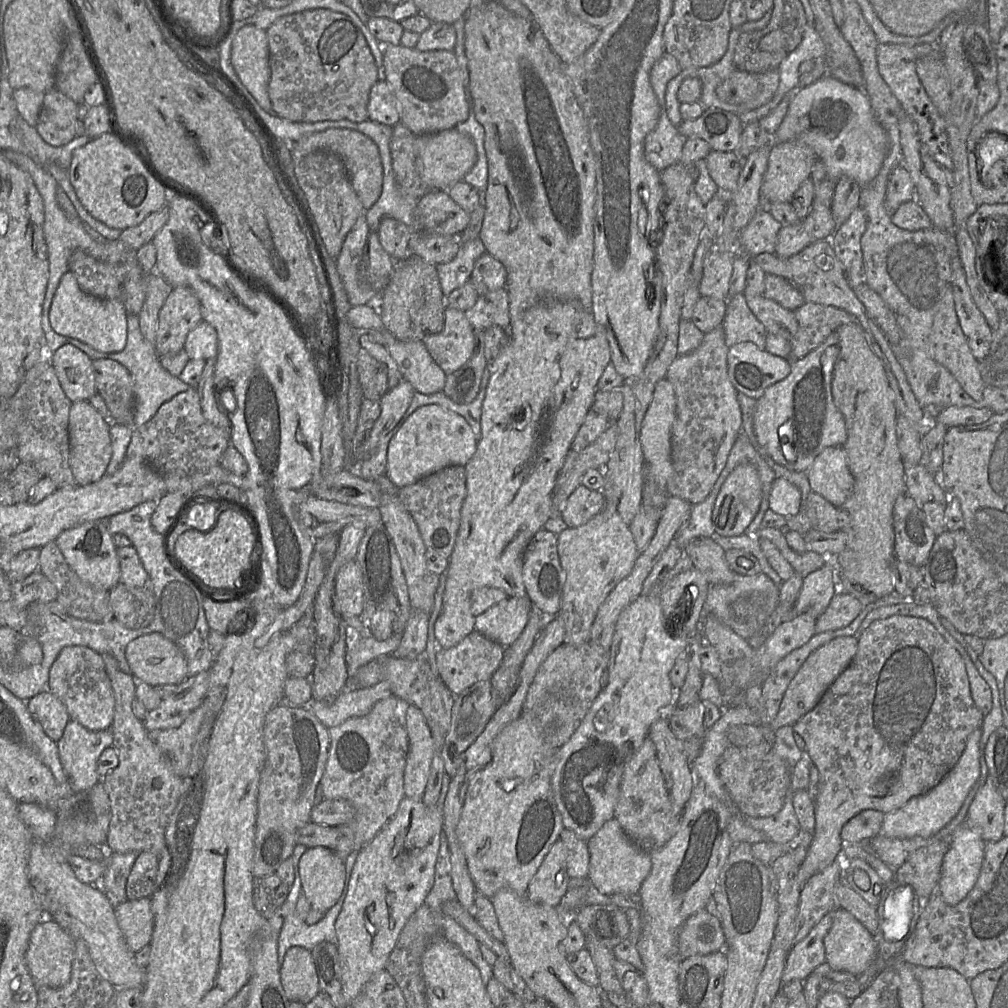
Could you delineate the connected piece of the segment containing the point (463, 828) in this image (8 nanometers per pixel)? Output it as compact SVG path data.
M523 712L495 738L491 762L469 780L456 828L475 888L488 898L503 888L526 895L532 878L564 828L551 788L559 748L553 748L544 742L530 715Z

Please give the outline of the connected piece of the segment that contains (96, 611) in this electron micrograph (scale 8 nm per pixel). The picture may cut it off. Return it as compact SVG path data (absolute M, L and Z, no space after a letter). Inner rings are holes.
M55 541L40 548L39 569L56 586L58 592L56 600L70 616L90 622L108 622L114 619L110 591L97 588L82 580L68 565Z

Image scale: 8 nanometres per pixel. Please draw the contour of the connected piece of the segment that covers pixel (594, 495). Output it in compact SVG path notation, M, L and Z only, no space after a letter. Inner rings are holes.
M580 484L567 498L561 515L568 527L579 527L600 513L605 507L602 491Z

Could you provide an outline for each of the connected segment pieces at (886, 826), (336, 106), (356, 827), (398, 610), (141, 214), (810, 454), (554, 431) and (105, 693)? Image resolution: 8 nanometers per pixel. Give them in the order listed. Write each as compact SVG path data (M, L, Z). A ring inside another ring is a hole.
M977 728L970 734L960 759L935 787L910 799L901 808L884 814L880 834L892 838L927 837L945 827L957 814L970 789L980 776L979 743L981 737L982 728Z
M328 9L298 12L277 19L266 33L270 68L268 95L274 114L289 121L306 123L368 120L370 90L382 75L361 29L348 16Z
M392 695L377 702L368 714L351 717L341 725L329 729L329 754L319 784L325 800L345 799L355 809L355 815L349 823L332 826L340 828L340 838L335 852L344 862L352 851L360 851L379 833L396 814L400 802L405 797L404 770L409 748L406 714L409 706L407 701Z
M383 523L366 528L355 560L363 577L364 607L361 617L367 628L377 640L387 640L394 634L403 634L412 614L412 606L399 556Z
M112 133L91 139L73 152L69 179L87 212L106 226L125 230L167 205L167 192L149 174L132 143Z
M836 331L816 349L801 359L791 361L791 371L783 380L768 387L757 399L753 428L759 450L772 460L793 471L807 472L815 458L829 446L842 447L847 440L845 420L832 396L834 366L839 354L839 338Z
M541 300L510 321L508 339L495 361L488 366L490 378L482 404L481 438L477 450L465 465L466 496L460 526L449 566L443 608L434 624L442 648L451 648L475 630L471 593L484 586L503 590L509 597L527 596L523 581L523 555L533 536L552 516L552 492L587 412L593 405L598 381L611 354L605 328L598 324L591 309L576 300Z
M85 646L64 647L50 668L46 689L53 693L65 705L70 719L77 721L85 728L91 731L111 728L114 720L115 697L102 655L97 652Z

